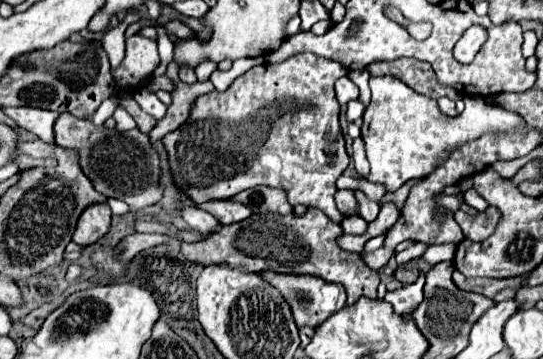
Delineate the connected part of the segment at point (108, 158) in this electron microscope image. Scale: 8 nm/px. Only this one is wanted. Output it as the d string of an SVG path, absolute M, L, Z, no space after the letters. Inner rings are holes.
M62 112L54 124L54 134L58 146L78 150L84 174L92 180L94 188L104 196L124 200L132 208L132 212L148 208L160 200L162 190L158 188L158 154L152 148L148 136L140 130L118 132L106 126L96 126L92 120L80 120L76 116L70 116L68 112Z

